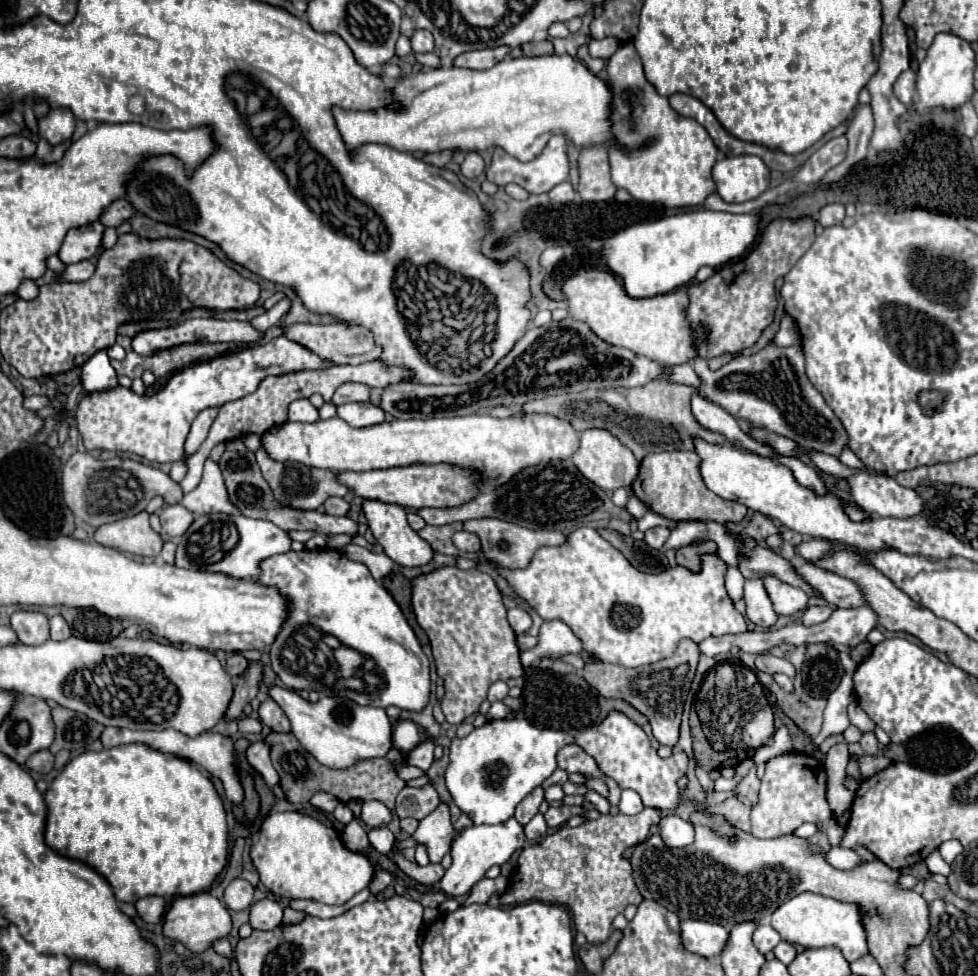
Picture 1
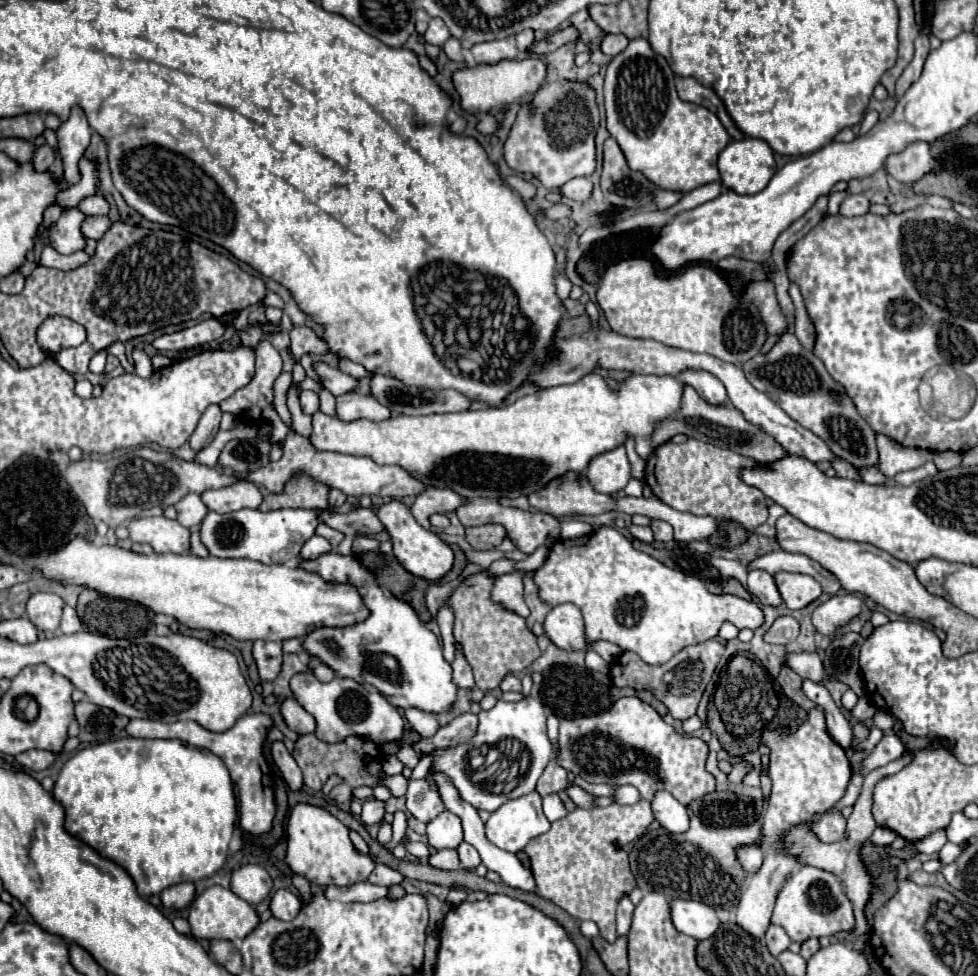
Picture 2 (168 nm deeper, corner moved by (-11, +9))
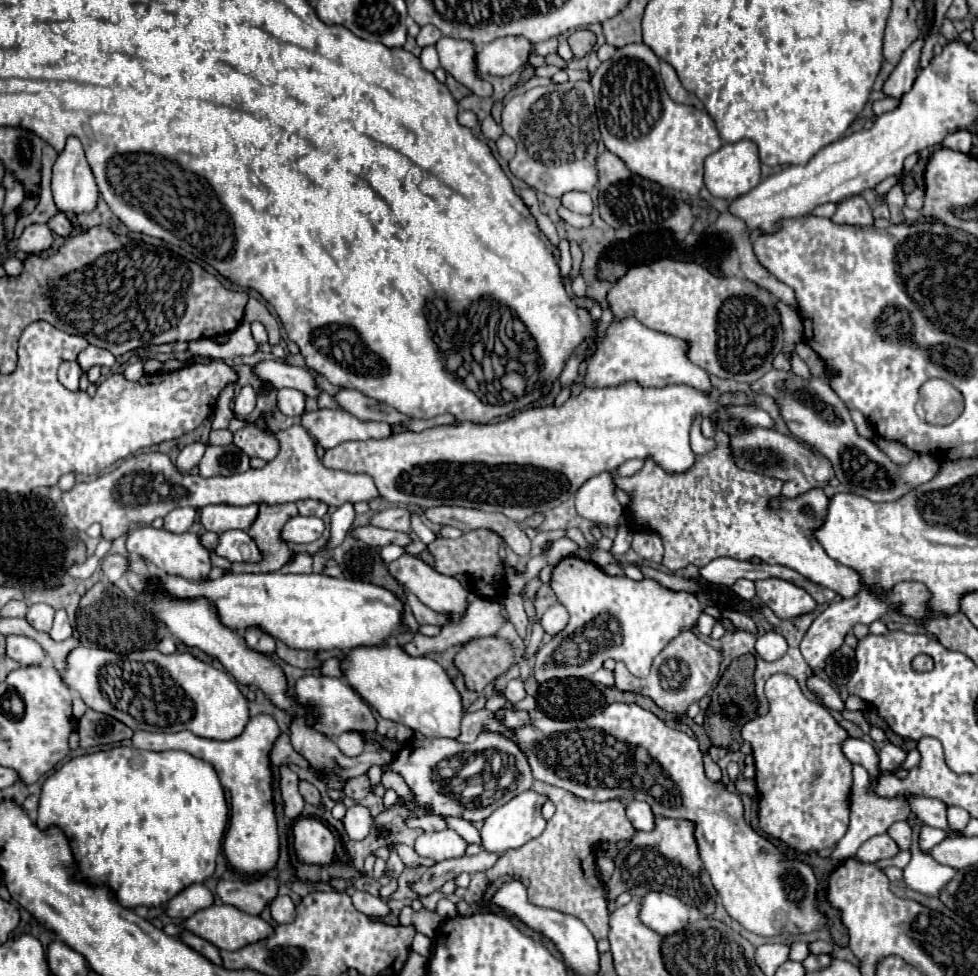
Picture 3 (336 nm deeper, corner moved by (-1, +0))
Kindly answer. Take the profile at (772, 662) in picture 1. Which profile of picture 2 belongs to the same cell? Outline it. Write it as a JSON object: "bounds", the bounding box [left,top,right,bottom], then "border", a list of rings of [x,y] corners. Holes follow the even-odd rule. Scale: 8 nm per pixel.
{"bounds":[787,652,825,684],"border":[[[799,652],[799,654],[789,654],[787,664],[801,676],[807,680],[813,680],[817,684],[825,682],[825,668],[823,662],[819,658],[817,652]]]}

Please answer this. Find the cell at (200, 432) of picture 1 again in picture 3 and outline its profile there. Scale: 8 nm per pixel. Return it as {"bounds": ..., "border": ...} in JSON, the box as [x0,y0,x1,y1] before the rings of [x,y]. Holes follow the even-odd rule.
{"bounds":[175,441,205,471],"border":[[[193,441],[193,443],[185,445],[185,447],[179,451],[175,465],[179,467],[179,471],[191,471],[193,467],[199,465],[203,453],[205,453],[205,443]]]}

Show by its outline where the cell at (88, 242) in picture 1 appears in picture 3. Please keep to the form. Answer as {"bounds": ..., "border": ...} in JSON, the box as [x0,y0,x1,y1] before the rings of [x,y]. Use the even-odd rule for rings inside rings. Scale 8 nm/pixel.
{"bounds":[9,225,53,253],"border":[[[29,225],[21,233],[17,241],[9,243],[9,251],[25,251],[33,253],[49,253],[53,247],[53,231],[49,225]]]}

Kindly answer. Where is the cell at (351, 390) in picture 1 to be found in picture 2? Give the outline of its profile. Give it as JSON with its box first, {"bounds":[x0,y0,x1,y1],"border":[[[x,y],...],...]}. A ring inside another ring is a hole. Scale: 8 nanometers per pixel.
{"bounds":[313,362,357,396],"border":[[[315,362],[315,364],[313,364],[313,370],[315,370],[315,374],[319,376],[323,388],[329,390],[333,396],[347,394],[347,392],[351,392],[351,390],[357,386],[357,380],[355,380],[355,378],[343,374],[343,372],[337,370],[337,368],[331,368],[331,366],[325,364],[325,362]]]}

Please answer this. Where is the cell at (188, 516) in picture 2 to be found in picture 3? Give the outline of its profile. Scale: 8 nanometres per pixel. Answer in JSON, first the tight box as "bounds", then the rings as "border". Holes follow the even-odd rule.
{"bounds":[165,507,195,533],"border":[[[177,507],[171,513],[165,515],[165,529],[171,533],[185,533],[195,521],[195,509],[193,507]]]}

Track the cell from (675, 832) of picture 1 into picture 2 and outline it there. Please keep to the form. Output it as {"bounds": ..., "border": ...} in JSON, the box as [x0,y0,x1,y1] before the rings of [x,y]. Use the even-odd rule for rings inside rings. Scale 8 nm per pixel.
{"bounds":[651,790,689,832],"border":[[[665,790],[655,792],[655,796],[651,800],[651,808],[653,808],[655,820],[665,830],[669,830],[669,832],[685,832],[689,828],[687,808],[683,804],[679,804],[669,792],[665,792]]]}

